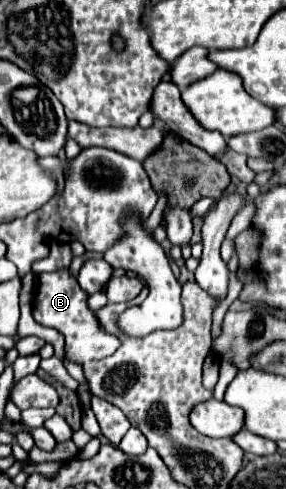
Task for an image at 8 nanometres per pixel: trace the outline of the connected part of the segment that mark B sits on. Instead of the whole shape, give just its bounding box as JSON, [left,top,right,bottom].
[33,269,121,365]

